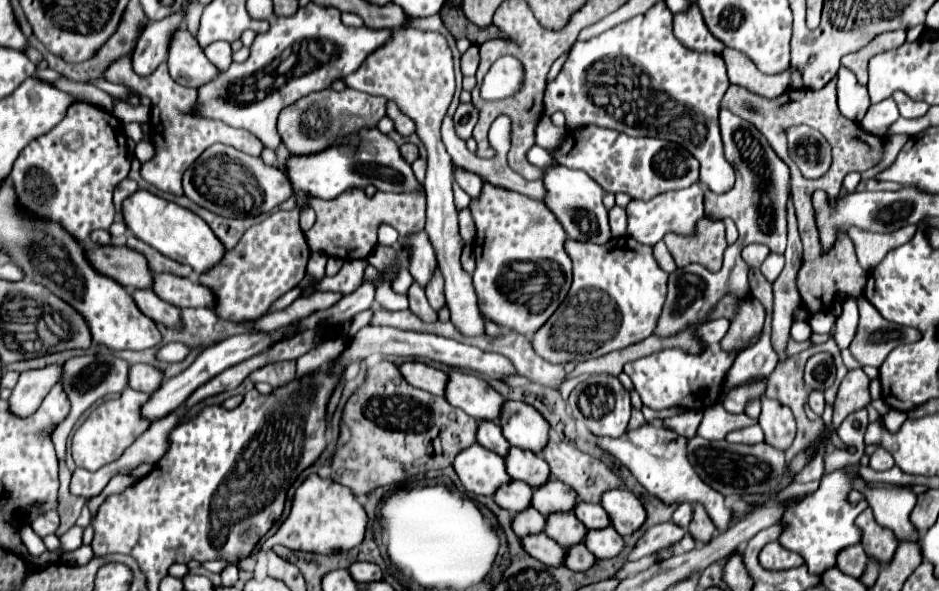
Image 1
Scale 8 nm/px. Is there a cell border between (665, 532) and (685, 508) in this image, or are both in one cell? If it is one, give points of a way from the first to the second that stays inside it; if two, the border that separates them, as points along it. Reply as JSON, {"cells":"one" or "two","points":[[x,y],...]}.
{"cells":"two","points":[[671,522],[674,522],[676,525],[682,527],[682,529],[687,530]]}

